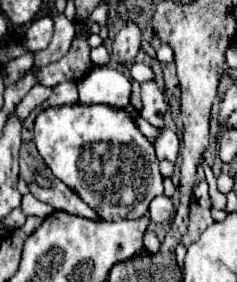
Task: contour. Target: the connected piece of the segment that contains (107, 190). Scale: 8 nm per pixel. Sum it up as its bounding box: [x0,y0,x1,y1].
[33,103,163,221]

